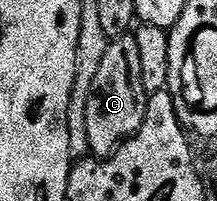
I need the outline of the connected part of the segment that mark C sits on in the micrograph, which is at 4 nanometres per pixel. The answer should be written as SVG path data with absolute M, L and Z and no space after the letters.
M129 32L121 38L111 39L106 48L106 56L102 56L102 64L94 76L94 84L90 84L90 96L86 100L86 140L89 151L103 160L113 154L128 138L133 138L138 128L142 128L142 120L146 120L149 97L142 88L142 63L135 33Z

